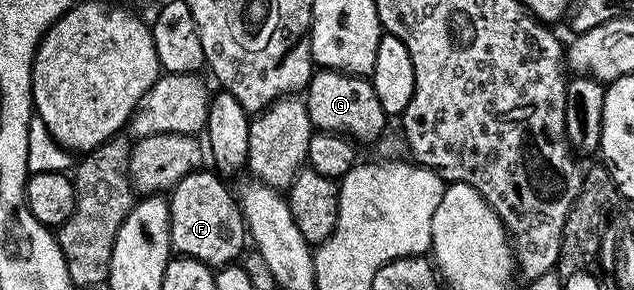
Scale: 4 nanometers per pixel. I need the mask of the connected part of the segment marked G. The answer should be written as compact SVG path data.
M321 69L309 82L303 98L309 119L317 131L329 131L332 135L343 135L354 141L377 141L386 130L387 117L383 105L379 105L379 97L375 97L375 89L368 78Z

